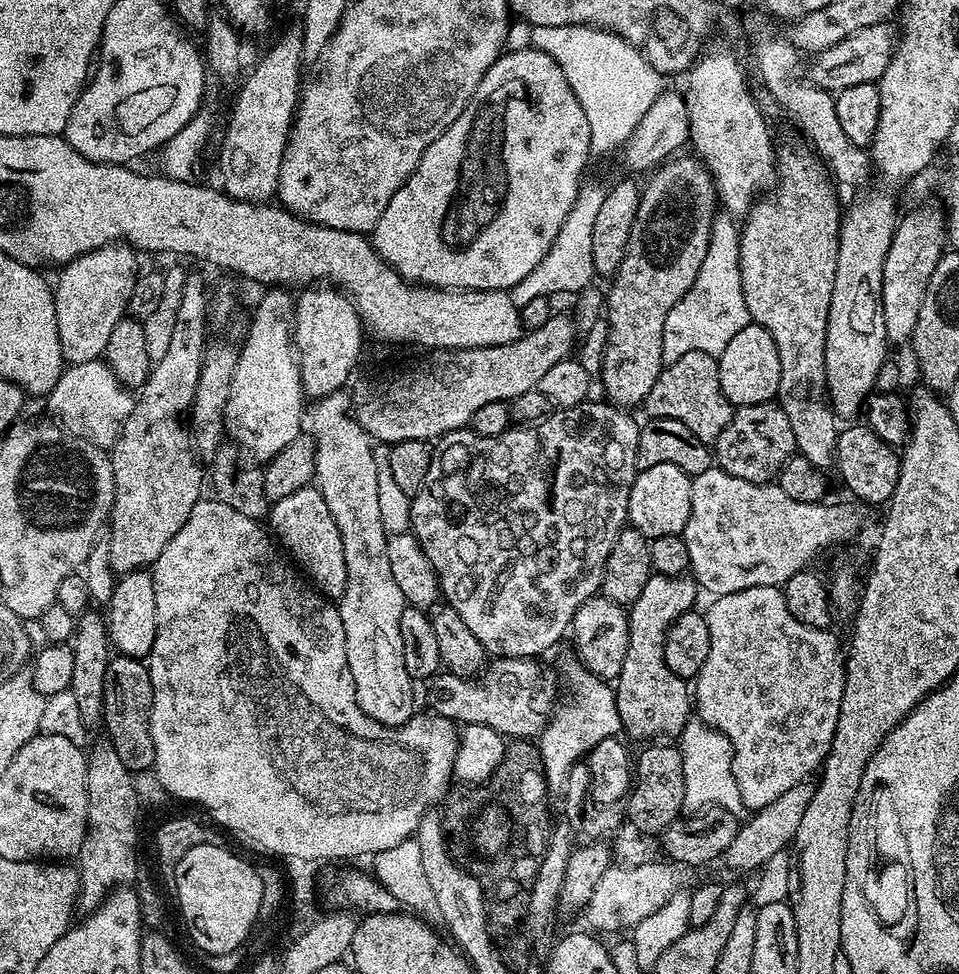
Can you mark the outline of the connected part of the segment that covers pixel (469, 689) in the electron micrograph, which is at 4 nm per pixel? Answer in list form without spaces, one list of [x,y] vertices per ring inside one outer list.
[[[497,657],[483,669],[480,675],[464,677],[444,670],[424,682],[422,700],[434,707],[435,715],[446,717],[456,724],[486,725],[498,730],[506,738],[529,739],[543,731],[554,710],[556,692],[560,690],[559,677],[548,668],[542,668],[541,661],[529,657]]]

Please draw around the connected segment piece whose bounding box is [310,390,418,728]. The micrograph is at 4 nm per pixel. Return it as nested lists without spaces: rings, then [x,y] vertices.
[[[341,390],[339,392],[331,392],[329,396],[319,397],[315,401],[316,404],[311,405],[310,420],[312,416],[312,429],[311,435],[316,442],[316,475],[314,477],[315,487],[319,488],[322,498],[326,498],[326,506],[330,506],[330,514],[334,514],[334,522],[338,522],[338,530],[342,534],[342,551],[346,557],[346,590],[344,595],[338,601],[340,610],[340,617],[342,618],[342,626],[346,630],[346,662],[350,666],[350,674],[354,674],[354,690],[358,698],[358,706],[362,706],[362,710],[370,718],[374,718],[374,722],[382,722],[386,726],[396,728],[399,724],[404,724],[414,714],[412,708],[418,704],[418,692],[412,688],[414,682],[410,678],[410,674],[406,674],[406,658],[402,658],[402,630],[400,623],[402,622],[402,610],[406,606],[406,601],[402,590],[398,590],[398,582],[394,582],[394,573],[390,570],[390,558],[388,557],[388,537],[389,533],[384,529],[382,522],[382,510],[378,506],[378,466],[376,465],[378,456],[377,453],[372,453],[374,441],[371,436],[366,434],[366,430],[362,430],[360,423],[356,421],[356,413],[353,411],[354,400],[353,397],[347,396],[347,391]]]

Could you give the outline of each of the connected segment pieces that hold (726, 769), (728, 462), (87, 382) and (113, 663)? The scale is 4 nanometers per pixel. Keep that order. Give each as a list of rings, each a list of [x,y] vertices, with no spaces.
[[[699,718],[689,719],[687,726],[680,731],[678,747],[682,754],[682,776],[686,778],[684,806],[689,813],[699,813],[703,808],[738,808],[742,806],[741,795],[738,794],[737,780],[732,777],[732,747],[728,739],[718,729],[703,724]]]
[[[779,403],[741,404],[733,411],[730,426],[718,434],[714,445],[715,463],[736,478],[756,484],[766,484],[779,477],[782,466],[798,449],[790,418],[780,409]]]
[[[103,359],[91,360],[90,362],[71,364],[65,367],[58,382],[51,389],[46,397],[48,403],[48,413],[61,427],[76,437],[90,442],[91,445],[98,446],[105,450],[110,450],[116,444],[117,436],[121,433],[121,428],[126,422],[126,418],[133,412],[135,397],[133,393],[123,387],[120,380],[108,364]]]
[[[113,655],[106,666],[106,686],[104,687],[104,719],[102,728],[111,740],[122,766],[134,774],[147,772],[156,763],[154,754],[154,734],[150,730],[150,714],[154,702],[154,686],[150,682],[148,665],[133,656]]]

